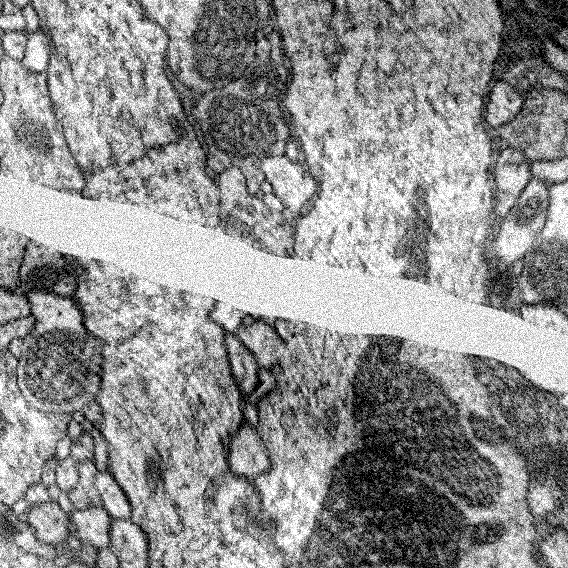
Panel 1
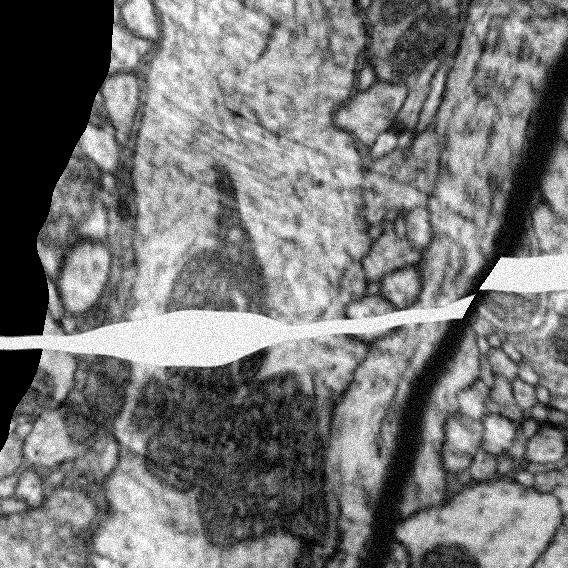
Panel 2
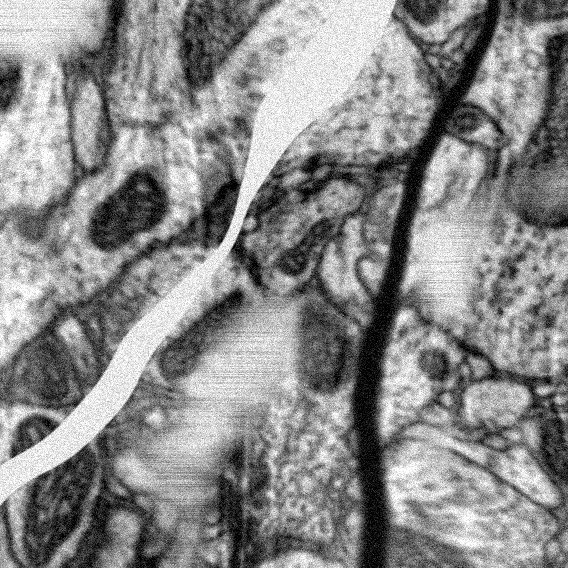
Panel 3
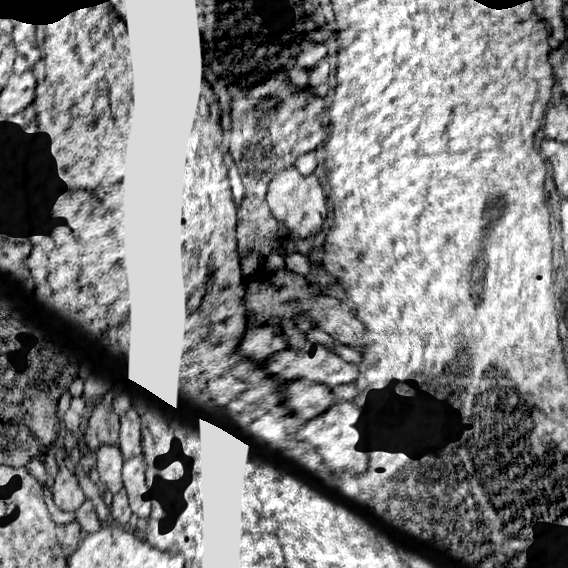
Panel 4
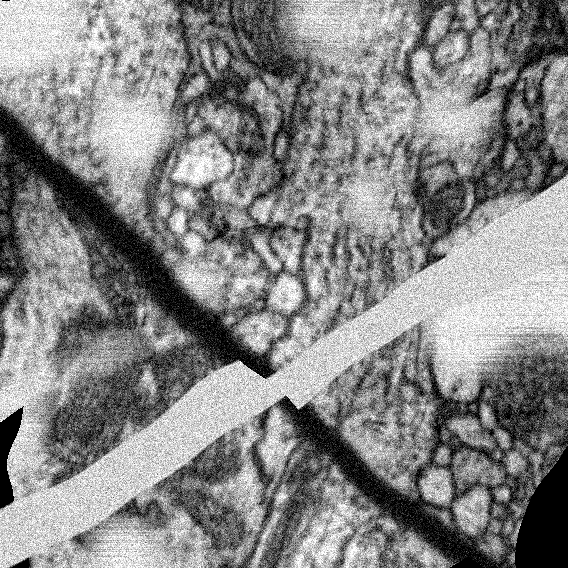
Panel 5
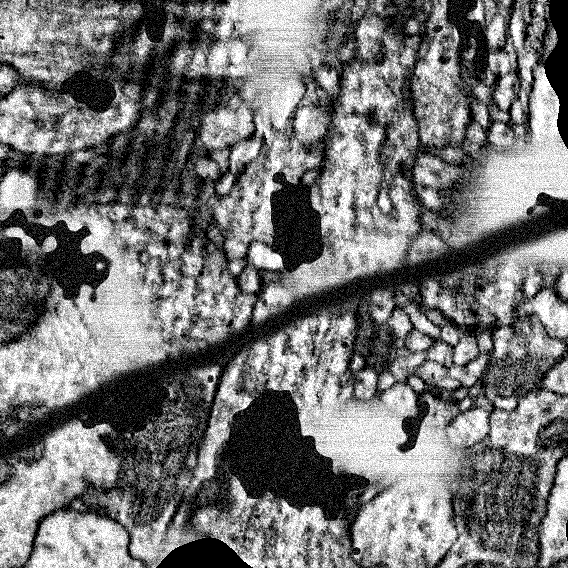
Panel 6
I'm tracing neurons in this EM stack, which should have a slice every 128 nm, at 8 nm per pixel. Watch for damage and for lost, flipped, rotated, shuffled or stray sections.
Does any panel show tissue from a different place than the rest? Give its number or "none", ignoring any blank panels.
3

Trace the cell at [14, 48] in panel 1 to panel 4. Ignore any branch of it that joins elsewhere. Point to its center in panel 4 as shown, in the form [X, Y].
[1, 72]

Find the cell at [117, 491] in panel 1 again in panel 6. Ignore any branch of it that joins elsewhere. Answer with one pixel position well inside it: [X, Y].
[366, 380]

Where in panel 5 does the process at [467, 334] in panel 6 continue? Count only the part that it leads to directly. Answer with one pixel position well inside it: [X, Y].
[515, 464]

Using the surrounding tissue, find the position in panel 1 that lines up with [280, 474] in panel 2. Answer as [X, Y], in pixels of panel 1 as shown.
[353, 511]

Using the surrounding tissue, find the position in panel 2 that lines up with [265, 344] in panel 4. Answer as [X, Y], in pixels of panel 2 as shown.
[412, 228]

